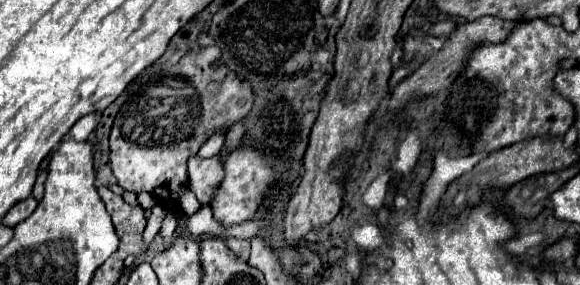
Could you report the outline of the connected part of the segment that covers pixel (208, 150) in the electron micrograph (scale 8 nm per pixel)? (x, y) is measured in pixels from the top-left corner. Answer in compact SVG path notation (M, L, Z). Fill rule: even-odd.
M222 132L215 133L200 148L198 155L210 156L210 157L216 155L222 148L224 141L225 141L225 137L226 137L225 133L222 133Z

